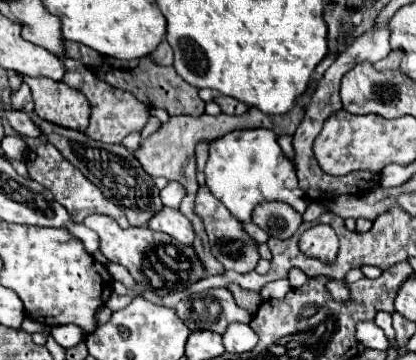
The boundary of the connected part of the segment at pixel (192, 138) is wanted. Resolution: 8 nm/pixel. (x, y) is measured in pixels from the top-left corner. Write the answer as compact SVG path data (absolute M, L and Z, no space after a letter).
M295 103L293 109L289 109L289 113L285 115L265 115L261 113L259 109L253 109L249 107L249 111L245 111L243 115L225 115L225 113L219 113L217 117L215 115L173 115L169 117L167 123L161 125L161 129L157 133L153 133L151 137L147 137L141 147L137 149L137 159L139 163L143 165L143 169L151 175L151 177L165 177L165 179L175 179L179 181L185 189L187 189L187 195L181 203L181 213L185 213L189 217L189 221L193 223L193 229L195 229L195 241L193 241L193 247L197 251L197 255L201 257L201 261L205 261L205 269L209 275L215 275L215 273L223 273L223 265L215 261L215 257L211 255L211 249L209 249L209 239L205 237L205 227L201 223L201 217L197 217L197 213L193 213L195 209L195 195L197 195L197 177L195 177L195 147L197 143L201 141L213 141L213 139L219 139L221 135L229 133L229 131L235 131L235 129L247 129L247 127L265 127L265 129L271 129L273 133L277 135L293 135L297 125L301 123L301 117L305 115L305 109Z

